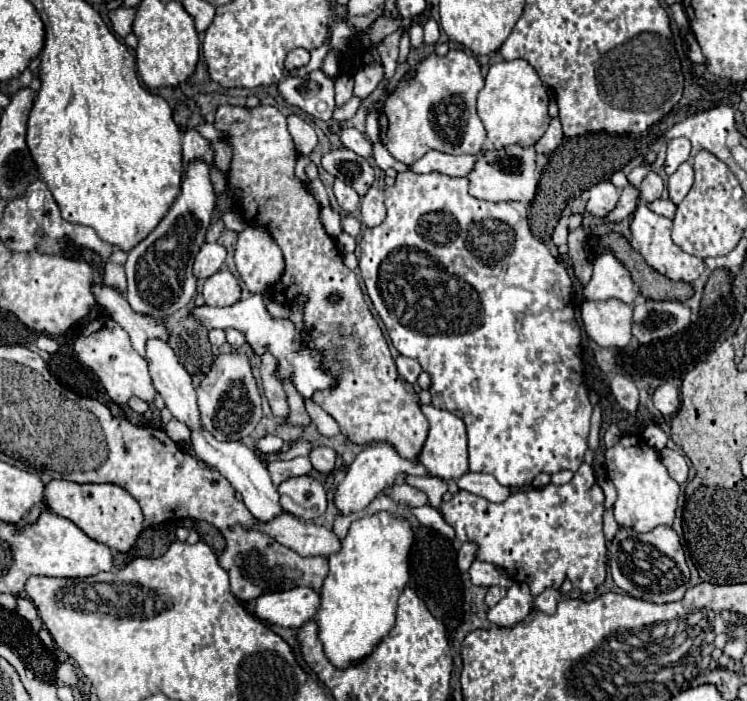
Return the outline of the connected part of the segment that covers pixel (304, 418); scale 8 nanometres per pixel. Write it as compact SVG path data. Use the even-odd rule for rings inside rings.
M286 379L284 389L286 389L286 395L288 395L288 403L290 403L290 417L286 421L292 423L292 425L308 425L310 417L308 417L308 413L304 409L302 395L294 389L294 383L290 379Z

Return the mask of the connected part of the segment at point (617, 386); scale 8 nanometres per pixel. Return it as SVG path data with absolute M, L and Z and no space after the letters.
M616 375L610 383L610 389L612 389L612 395L616 397L616 401L620 403L620 407L626 413L636 413L636 409L638 409L638 389L628 377Z

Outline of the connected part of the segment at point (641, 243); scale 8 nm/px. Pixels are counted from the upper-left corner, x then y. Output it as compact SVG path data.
M638 199L638 205L636 205L636 211L632 213L632 221L630 221L630 245L634 251L638 251L644 261L654 269L658 271L660 275L666 275L668 279L672 281L684 281L684 283L692 283L694 279L698 279L704 272L704 261L694 257L694 255L688 255L684 253L678 245L674 245L674 241L670 239L670 231L672 231L672 221L662 217L662 215L656 215L648 209L648 203Z

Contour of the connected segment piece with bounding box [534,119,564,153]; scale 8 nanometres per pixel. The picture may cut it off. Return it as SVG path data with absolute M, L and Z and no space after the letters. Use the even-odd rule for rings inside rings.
M552 119L548 131L542 135L542 139L534 147L536 147L536 153L552 153L562 141L564 141L562 125L558 119Z

